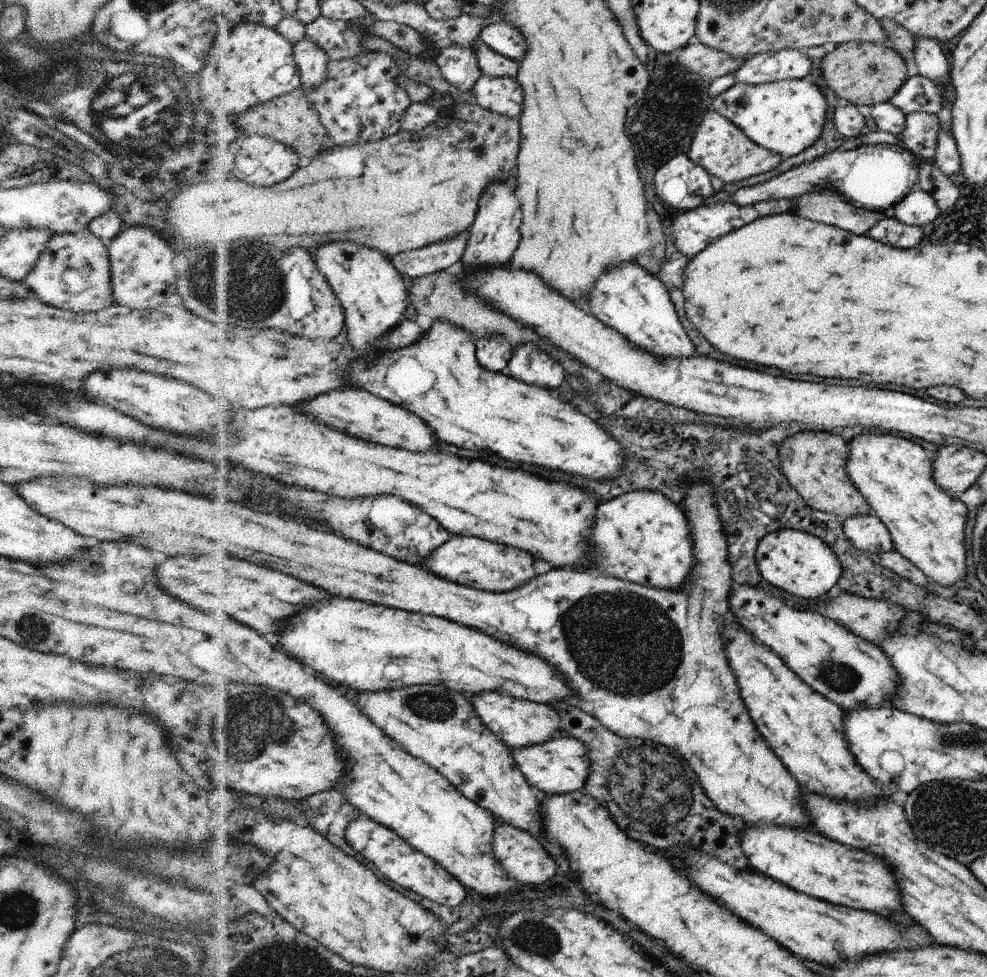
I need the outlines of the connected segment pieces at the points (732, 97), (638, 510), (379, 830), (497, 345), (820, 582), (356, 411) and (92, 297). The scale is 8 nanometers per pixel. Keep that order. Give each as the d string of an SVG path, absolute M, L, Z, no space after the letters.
M782 80L766 84L733 85L712 102L713 110L730 119L758 146L782 154L785 158L810 148L826 122L826 98L822 90L808 80Z
M637 490L602 502L590 536L590 544L596 548L596 570L606 576L624 578L644 586L676 590L682 586L684 578L686 582L692 578L688 574L692 574L699 564L695 538L690 538L690 526L691 522L683 510L660 492Z
M362 816L355 820L348 829L347 837L357 852L366 856L392 882L396 882L408 890L413 890L423 897L450 907L460 906L465 899L469 899L471 896L464 883L445 866L420 850L416 850L416 856L414 856L414 848L410 842L404 842L404 838L400 838L398 832L390 830L388 826L372 820L372 818Z
M504 336L480 338L478 342L475 342L475 350L479 364L484 370L500 373L506 371L511 355L514 353L514 348Z
M795 529L772 532L758 542L757 566L768 587L789 599L807 603L831 594L843 576L843 563L822 539Z
M346 387L300 406L302 413L314 416L316 420L326 422L328 426L336 426L336 430L344 430L348 434L354 432L358 438L369 442L416 453L434 450L432 446L436 444L436 430L430 428L430 424L426 424L426 420L420 414L416 414L415 411L412 414L410 410L404 410L402 406L380 398L364 388Z
M87 228L52 236L36 266L23 280L24 286L36 294L40 302L64 310L88 313L106 308L115 302L108 244Z

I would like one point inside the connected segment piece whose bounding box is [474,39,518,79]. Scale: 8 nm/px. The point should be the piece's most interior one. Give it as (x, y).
(490, 63)

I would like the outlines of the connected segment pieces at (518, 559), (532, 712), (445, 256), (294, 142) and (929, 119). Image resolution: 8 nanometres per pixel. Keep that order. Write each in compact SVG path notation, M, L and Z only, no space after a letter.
M455 535L450 542L440 546L424 567L434 574L472 588L491 592L508 592L519 589L536 576L534 558L518 548L508 548L504 544L494 544L488 539Z
M483 692L480 695L469 696L469 699L475 707L475 713L479 714L494 734L499 735L512 750L542 744L561 734L562 722L559 711L552 705L535 703L497 692Z
M465 231L458 238L448 238L444 242L436 242L434 246L400 254L392 262L409 280L442 270L453 270L459 267L464 258L468 238L469 234Z
M304 88L294 90L280 98L274 98L272 102L249 108L245 113L239 114L234 123L238 126L236 131L244 132L246 135L271 137L284 142L286 146L292 146L305 162L338 146L328 133L320 112L310 102Z
M926 112L908 114L905 126L898 136L902 147L916 158L934 162L938 144L940 125L936 115Z

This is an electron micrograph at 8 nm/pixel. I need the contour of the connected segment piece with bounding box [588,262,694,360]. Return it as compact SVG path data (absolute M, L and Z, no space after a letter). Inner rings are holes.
M630 262L628 266L616 266L616 270L608 270L608 274L600 278L600 286L592 290L588 306L596 318L600 318L604 324L624 334L624 338L630 340L634 346L640 346L640 350L670 360L694 356L694 346L676 316L666 286L656 275L652 276L638 264Z

